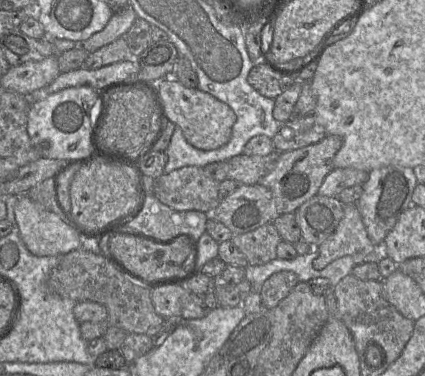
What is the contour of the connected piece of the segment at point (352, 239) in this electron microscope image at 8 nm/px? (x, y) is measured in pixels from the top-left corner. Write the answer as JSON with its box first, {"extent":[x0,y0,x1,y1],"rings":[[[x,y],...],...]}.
{"extent":[313,204,378,270],"rings":[[[355,204],[344,205],[344,216],[334,233],[314,249],[318,251],[318,256],[313,260],[316,270],[347,255],[354,256],[355,264],[378,255],[378,247],[369,238]]]}

